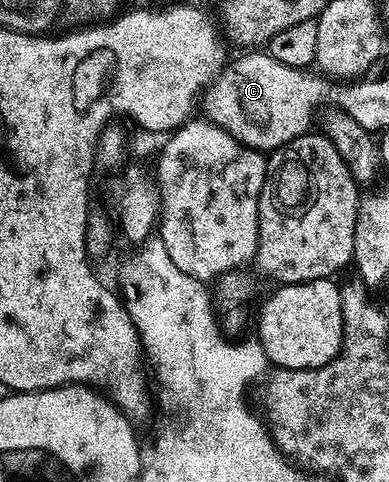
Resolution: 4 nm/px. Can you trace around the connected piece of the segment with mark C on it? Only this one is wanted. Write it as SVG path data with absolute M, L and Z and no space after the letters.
M256 51L245 52L248 53L245 57L238 58L236 63L234 61L230 70L207 94L207 97L209 96L207 116L215 125L222 127L230 135L234 135L234 139L238 139L250 149L279 151L290 144L294 138L304 136L313 128L312 120L316 117L316 108L332 93L331 87L328 86L330 81L327 76L311 68L286 67L286 63L278 63L278 59L274 59L266 51L252 52Z

